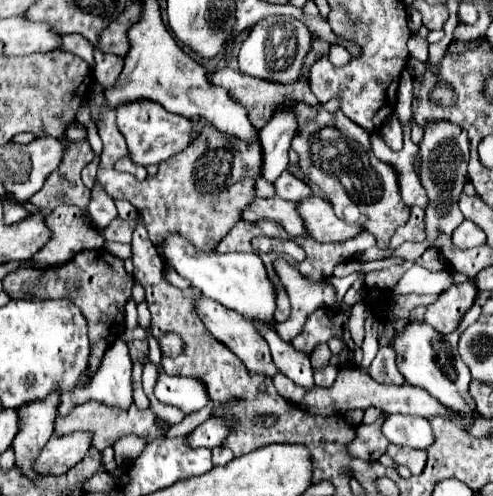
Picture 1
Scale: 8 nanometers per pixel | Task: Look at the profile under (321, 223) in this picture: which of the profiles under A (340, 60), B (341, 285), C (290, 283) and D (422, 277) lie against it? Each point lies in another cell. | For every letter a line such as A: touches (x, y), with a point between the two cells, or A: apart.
A: apart
B: apart
C: apart
D: apart

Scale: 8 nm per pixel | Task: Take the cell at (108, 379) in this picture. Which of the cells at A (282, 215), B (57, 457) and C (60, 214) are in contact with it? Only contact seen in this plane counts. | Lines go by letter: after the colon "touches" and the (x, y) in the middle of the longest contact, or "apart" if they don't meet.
A: apart
B: apart
C: apart

